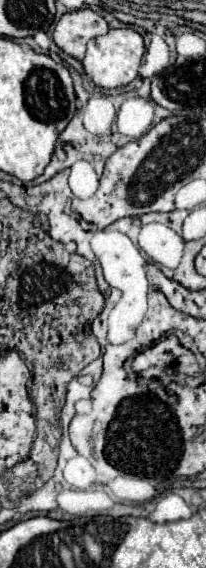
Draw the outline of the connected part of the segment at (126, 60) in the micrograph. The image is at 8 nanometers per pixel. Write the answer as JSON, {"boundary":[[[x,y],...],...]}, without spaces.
{"boundary":[[[110,28],[104,36],[92,38],[88,42],[88,52],[82,60],[82,66],[88,74],[88,78],[106,90],[112,88],[120,88],[126,86],[128,82],[132,82],[138,74],[138,68],[142,64],[146,46],[144,46],[144,38],[134,30],[134,28]]]}

